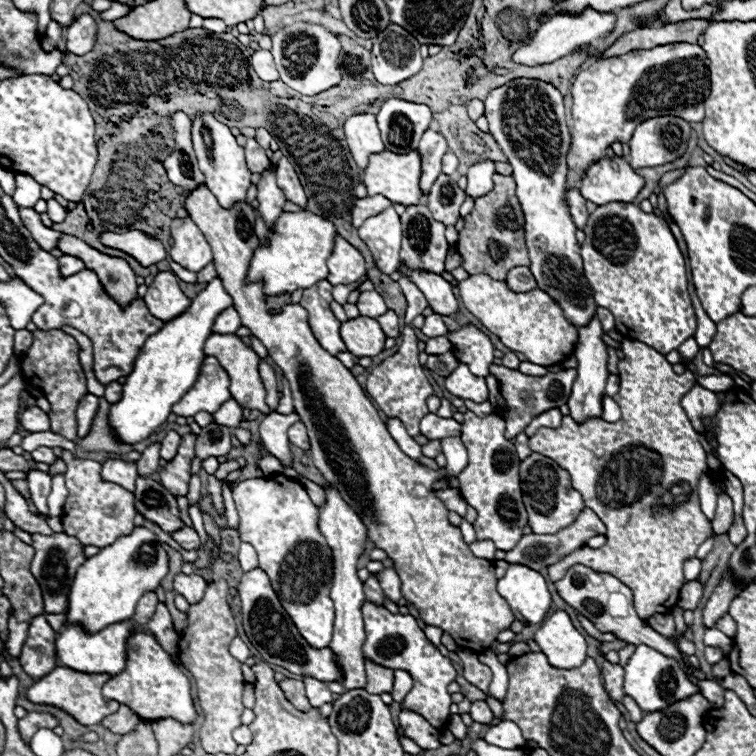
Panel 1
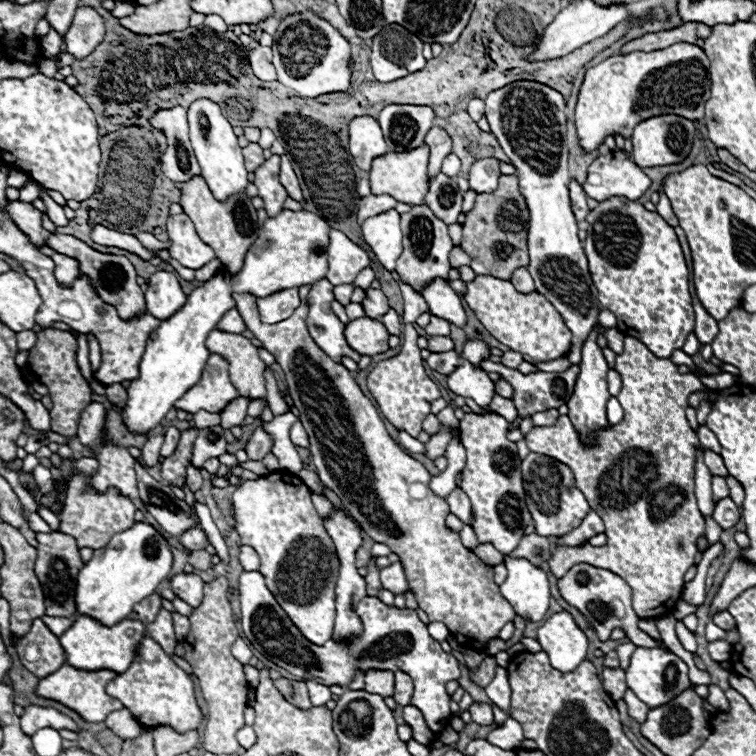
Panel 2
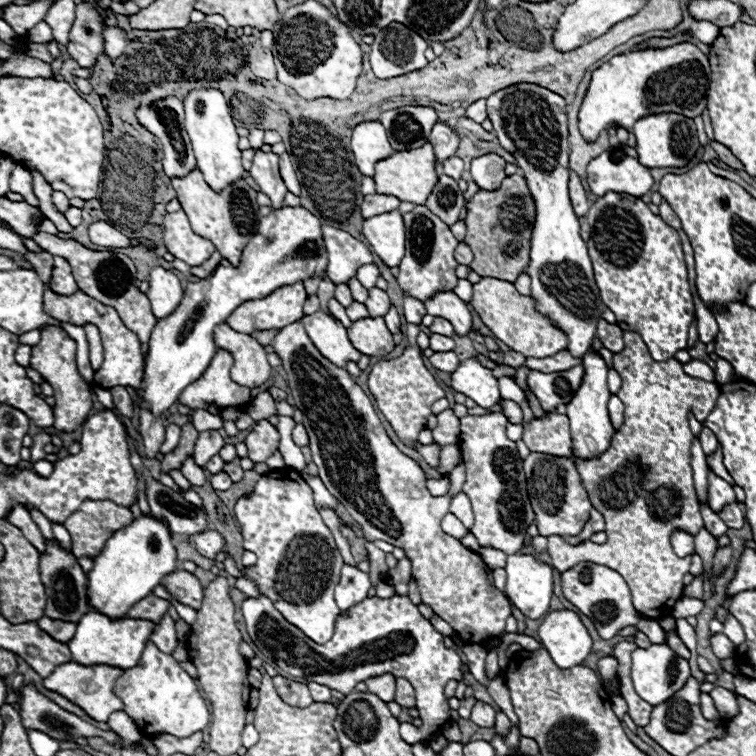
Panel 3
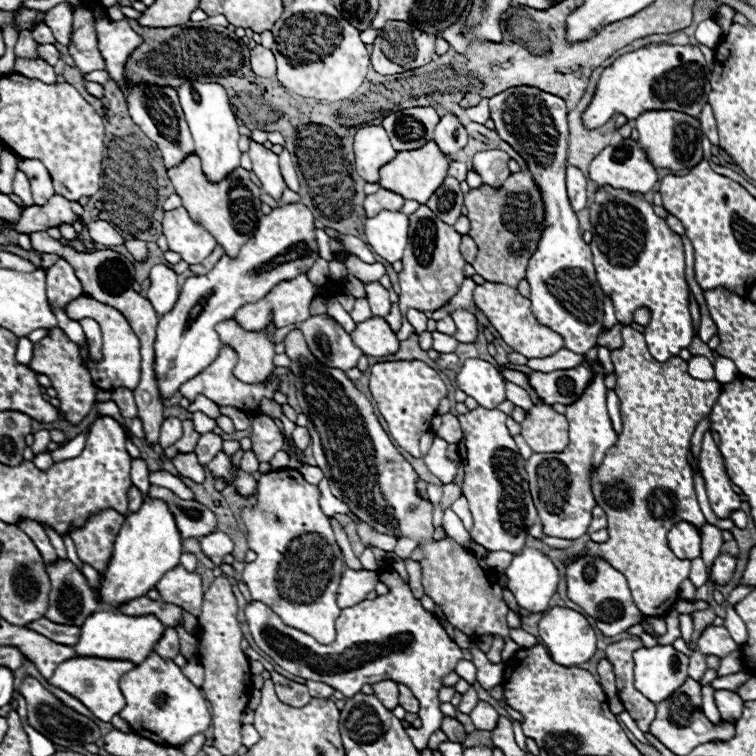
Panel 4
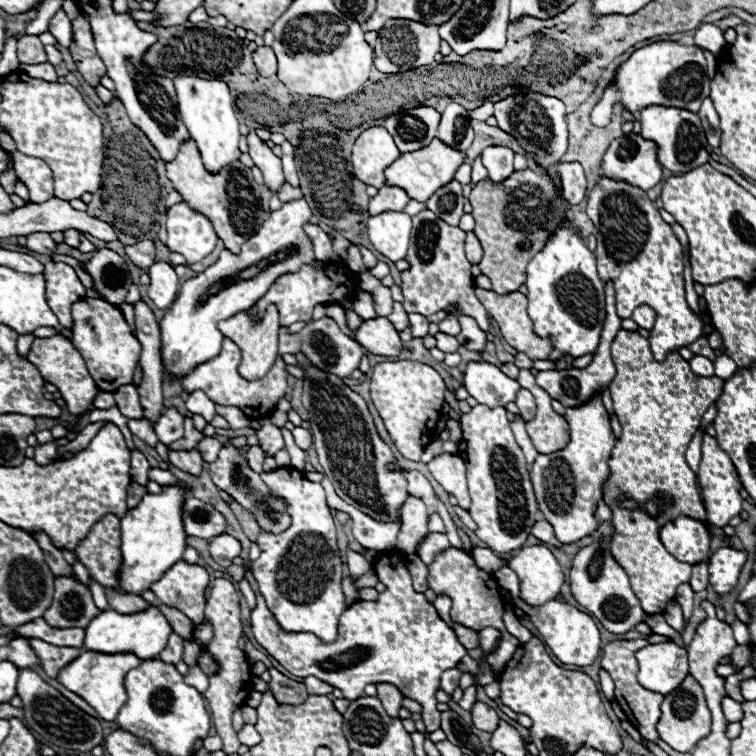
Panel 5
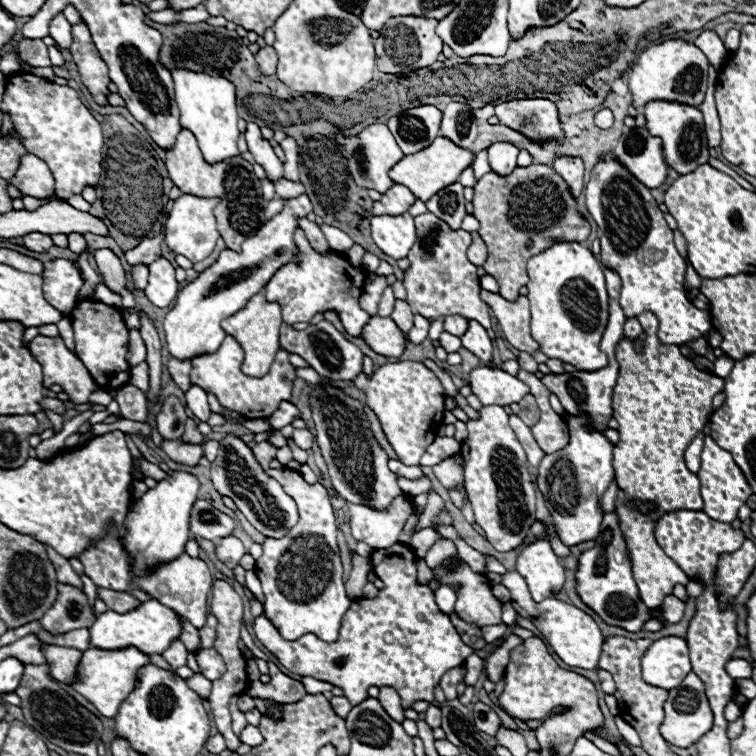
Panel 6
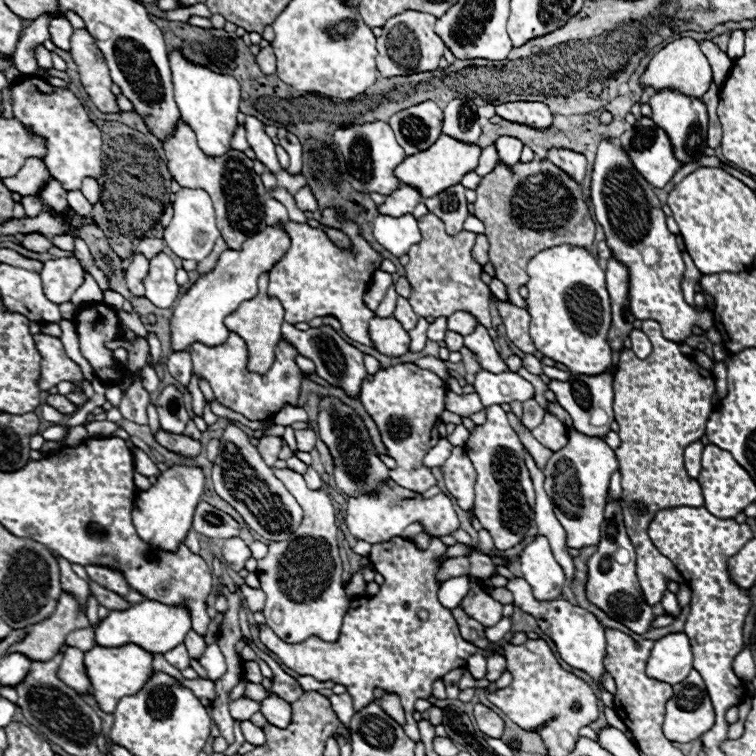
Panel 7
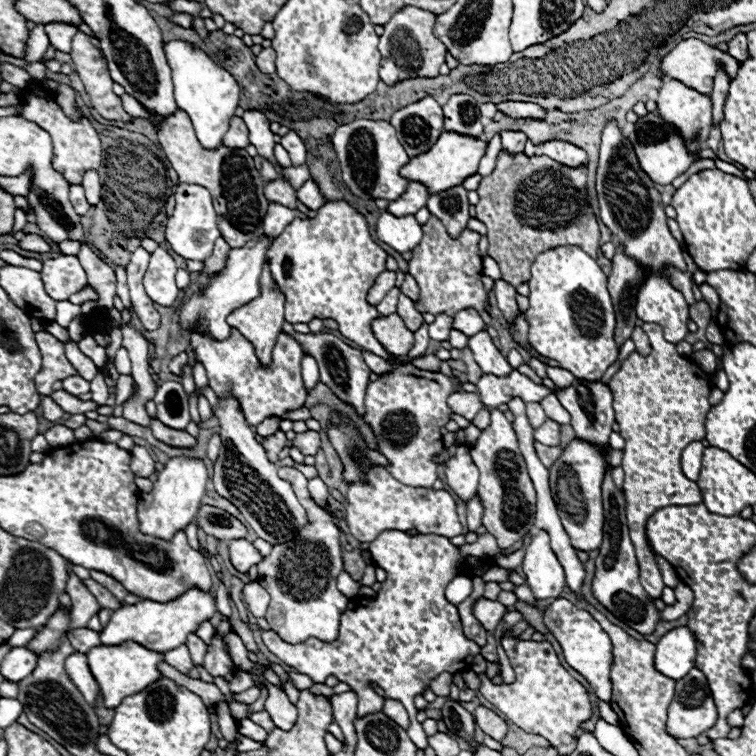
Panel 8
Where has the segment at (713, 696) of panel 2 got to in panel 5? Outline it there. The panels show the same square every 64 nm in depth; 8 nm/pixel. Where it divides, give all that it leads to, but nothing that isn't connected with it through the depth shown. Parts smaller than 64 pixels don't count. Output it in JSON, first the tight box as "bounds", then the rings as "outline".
{"bounds":[722,696,742,722],"outline":[[[730,696],[724,698],[722,702],[722,710],[728,722],[740,722],[742,720],[742,704],[738,704],[736,700],[732,700]]]}

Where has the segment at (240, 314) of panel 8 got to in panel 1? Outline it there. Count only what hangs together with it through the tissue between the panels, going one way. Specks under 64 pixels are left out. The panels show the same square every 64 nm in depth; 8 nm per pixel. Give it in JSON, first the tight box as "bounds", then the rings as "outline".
{"bounds":[204,332,272,414],"outline":[[[212,332],[208,336],[208,340],[206,340],[204,354],[206,356],[216,356],[220,360],[220,364],[224,366],[224,370],[228,372],[228,376],[230,376],[230,390],[232,390],[232,398],[234,400],[238,400],[244,408],[260,410],[262,414],[270,414],[272,412],[268,408],[268,404],[266,404],[266,390],[264,390],[264,384],[260,380],[260,374],[258,374],[260,358],[248,344],[242,342],[240,336],[236,336],[236,334],[214,334]]]}

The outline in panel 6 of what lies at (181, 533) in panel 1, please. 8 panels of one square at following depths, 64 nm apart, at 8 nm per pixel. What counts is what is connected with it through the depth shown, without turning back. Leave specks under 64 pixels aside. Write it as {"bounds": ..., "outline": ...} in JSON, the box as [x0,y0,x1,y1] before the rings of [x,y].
{"bounds":[216,536,246,568],"outline":[[[228,536],[222,538],[220,546],[216,546],[216,556],[228,566],[228,568],[236,568],[242,560],[242,556],[246,554],[244,544],[236,538],[236,536]]]}

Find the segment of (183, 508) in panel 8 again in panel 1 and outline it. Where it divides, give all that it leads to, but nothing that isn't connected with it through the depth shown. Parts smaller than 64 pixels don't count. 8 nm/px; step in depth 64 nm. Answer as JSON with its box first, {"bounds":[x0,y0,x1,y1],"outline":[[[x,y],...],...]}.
{"bounds":[68,528,168,632],"outline":[[[134,528],[130,534],[116,538],[116,542],[102,548],[78,568],[68,598],[68,626],[84,622],[88,632],[96,632],[120,620],[130,620],[138,600],[146,592],[154,592],[166,574],[168,554],[156,540],[154,532],[148,528]]]}

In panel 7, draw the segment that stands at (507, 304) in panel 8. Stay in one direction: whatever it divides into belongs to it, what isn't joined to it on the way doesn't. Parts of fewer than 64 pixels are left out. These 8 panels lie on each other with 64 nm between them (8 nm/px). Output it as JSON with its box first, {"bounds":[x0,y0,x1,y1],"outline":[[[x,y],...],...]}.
{"bounds":[488,278,510,302],"outline":[[[492,278],[492,282],[488,284],[488,288],[490,288],[490,292],[492,292],[498,300],[502,300],[502,302],[510,302],[510,298],[508,298],[508,290],[506,290],[506,286],[504,286],[498,278]]]}

